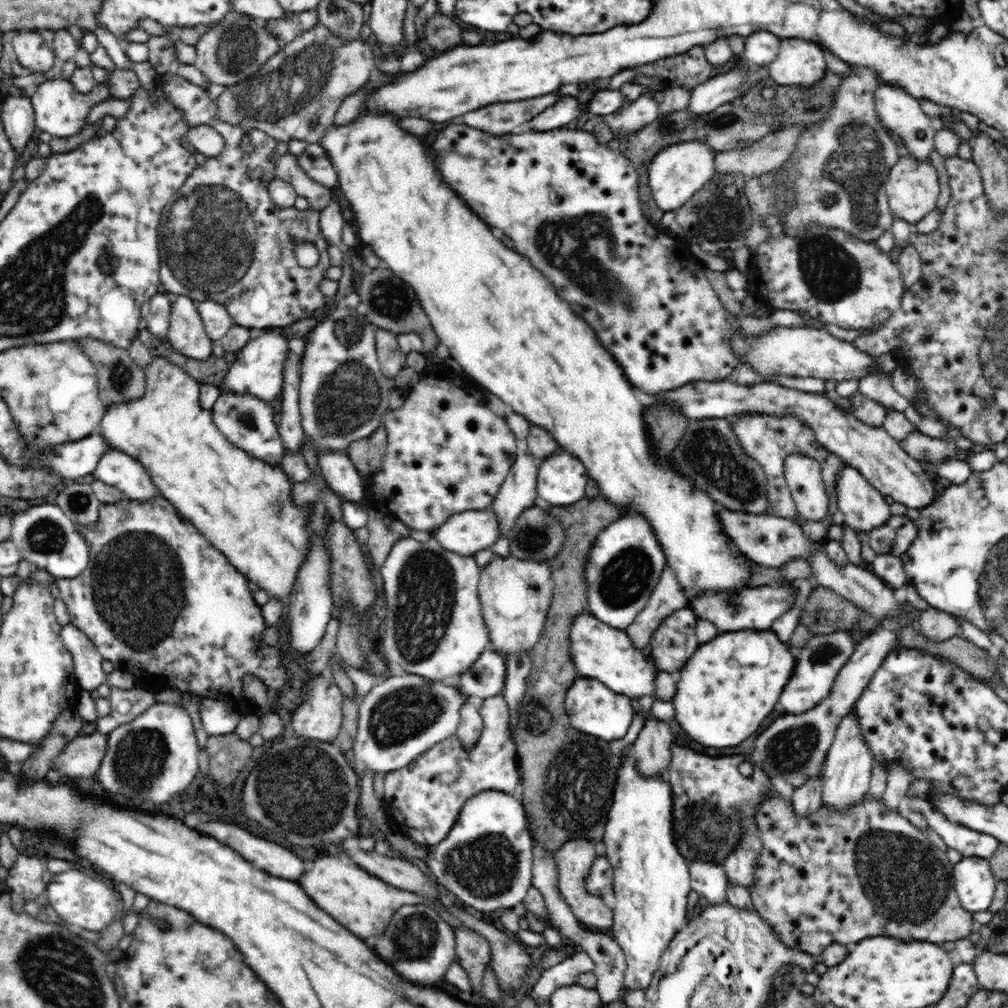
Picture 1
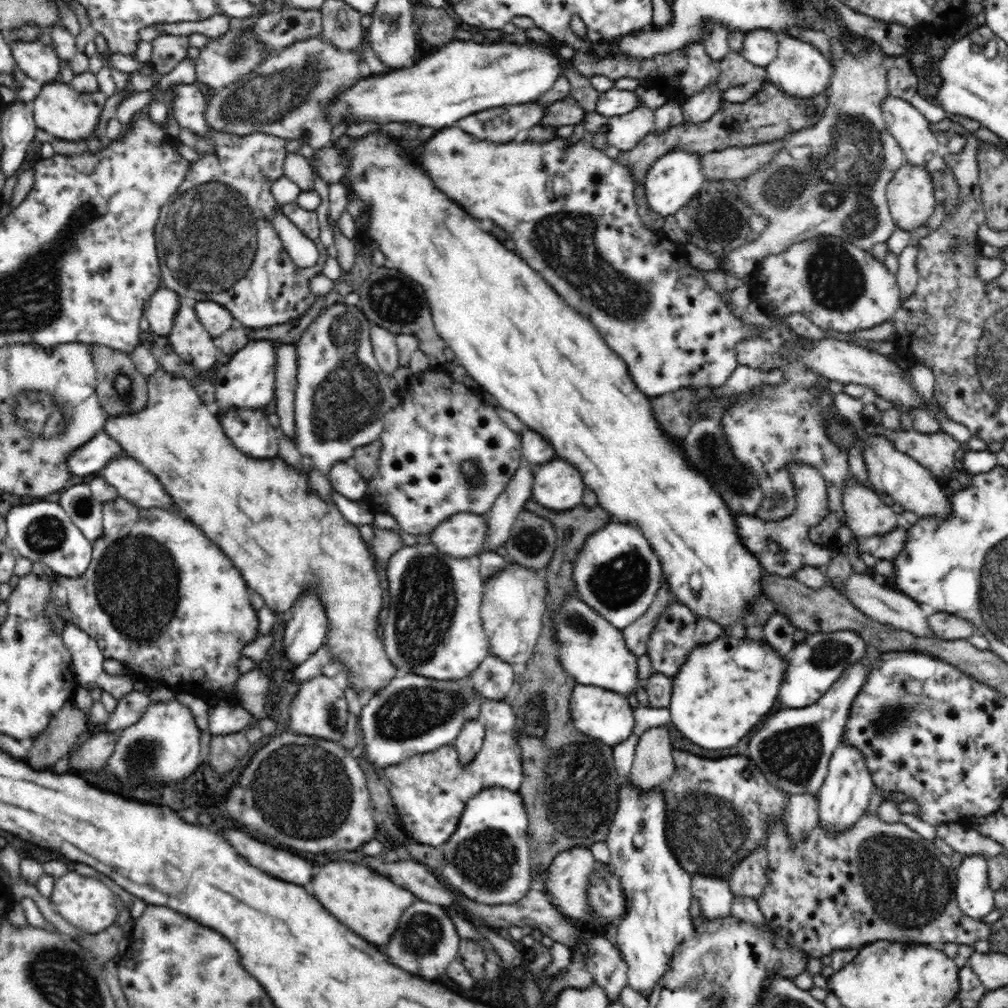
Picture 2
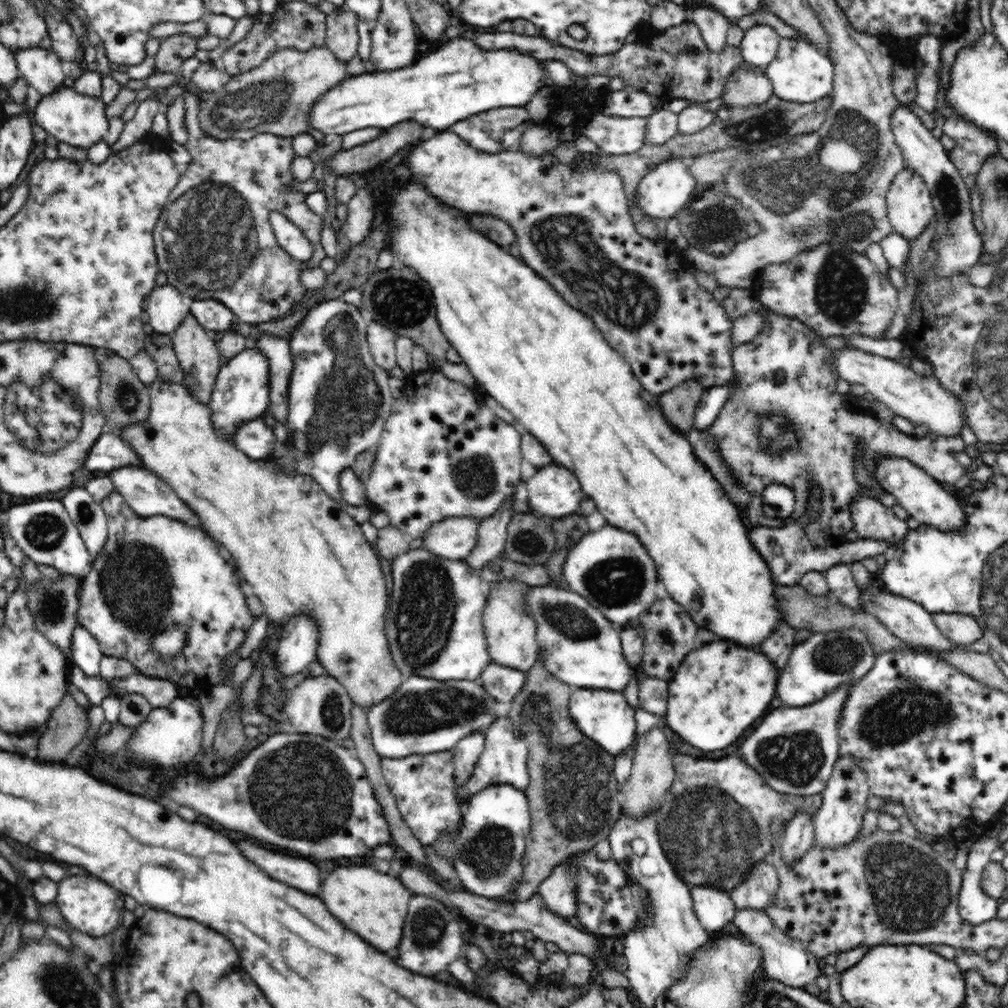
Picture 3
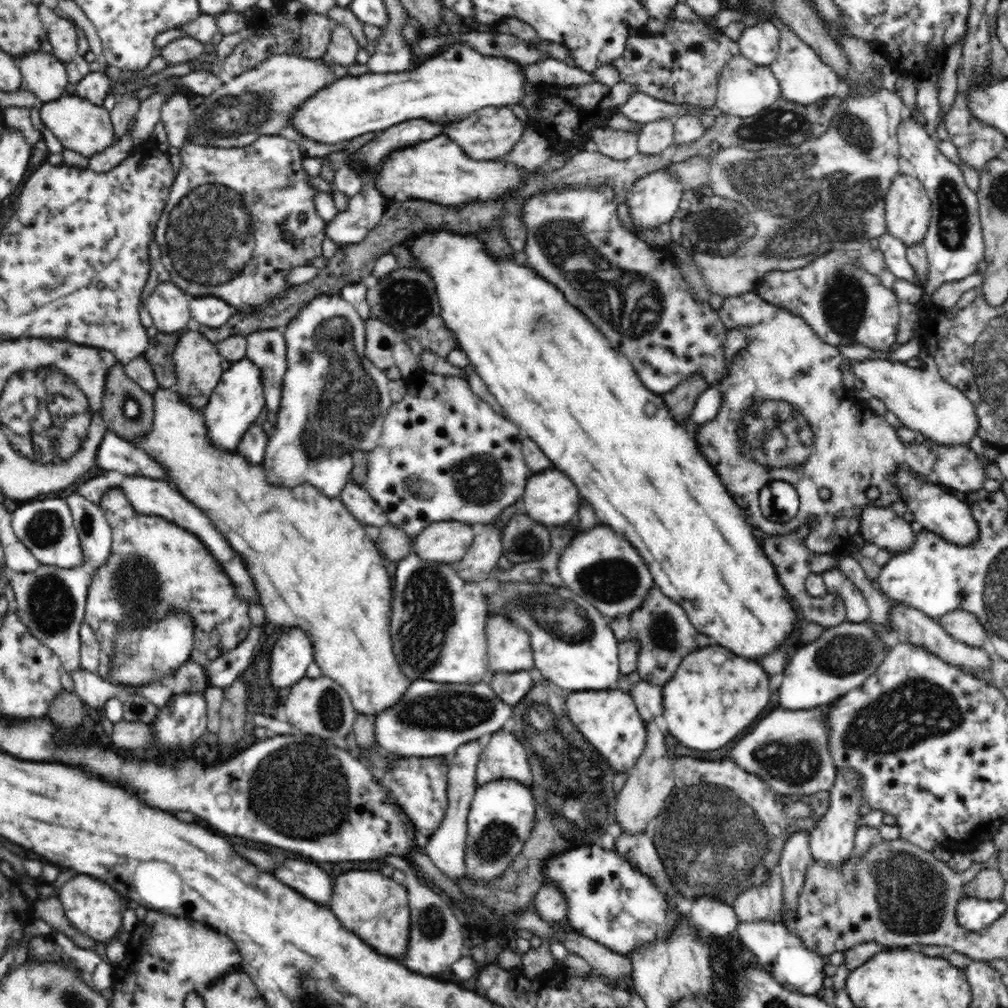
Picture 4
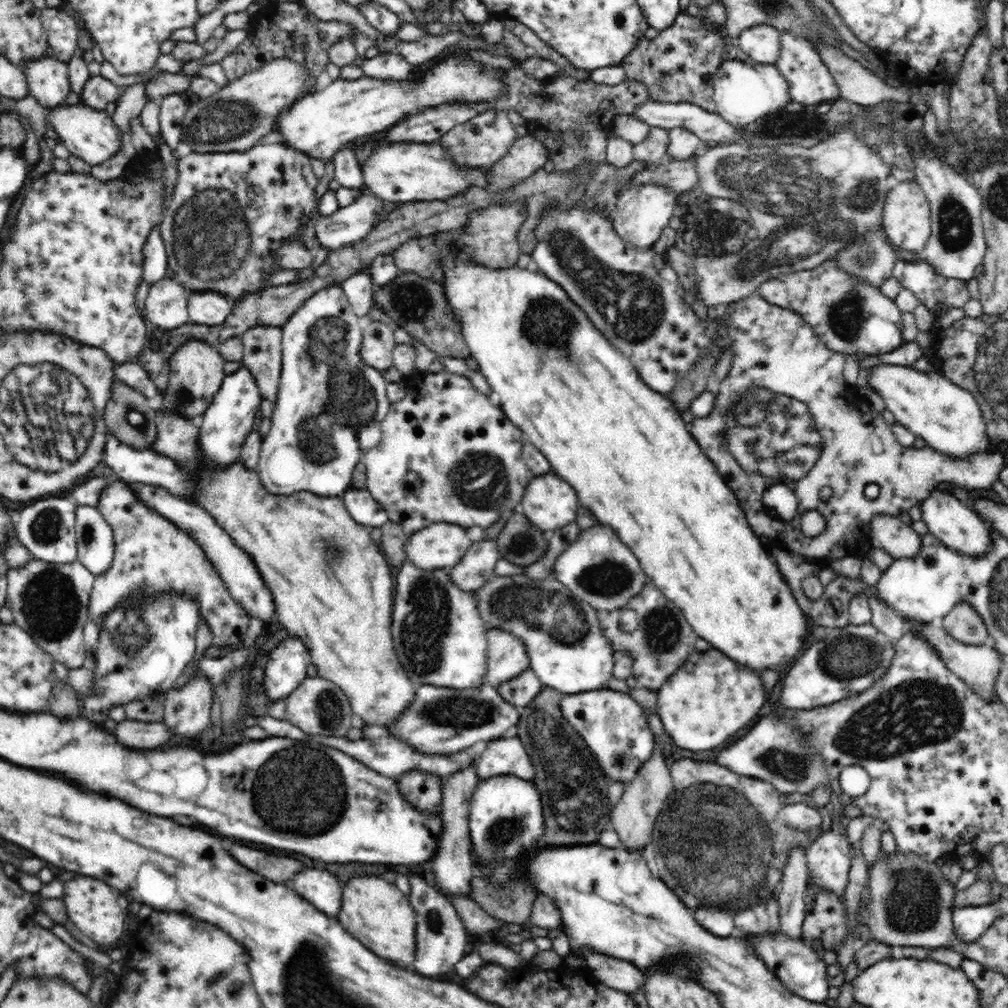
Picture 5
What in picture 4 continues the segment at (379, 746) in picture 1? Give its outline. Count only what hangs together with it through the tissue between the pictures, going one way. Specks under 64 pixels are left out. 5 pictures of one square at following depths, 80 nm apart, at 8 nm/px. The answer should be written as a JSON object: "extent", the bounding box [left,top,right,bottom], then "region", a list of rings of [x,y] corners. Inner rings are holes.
{"extent":[374,680,513,758],"region":[[[412,680],[402,700],[392,708],[374,716],[376,742],[386,754],[393,756],[431,758],[448,757],[467,742],[479,741],[485,735],[492,735],[500,728],[507,727],[512,718],[513,707],[498,698],[487,681],[476,684],[440,684],[431,680]]]}

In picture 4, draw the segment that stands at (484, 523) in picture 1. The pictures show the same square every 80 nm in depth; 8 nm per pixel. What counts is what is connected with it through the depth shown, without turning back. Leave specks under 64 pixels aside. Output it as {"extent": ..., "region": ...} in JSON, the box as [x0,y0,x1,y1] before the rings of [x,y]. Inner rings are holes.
{"extent":[411,520,474,564],"region":[[[457,520],[440,521],[424,528],[411,544],[411,550],[426,562],[454,564],[474,541],[470,524]]]}

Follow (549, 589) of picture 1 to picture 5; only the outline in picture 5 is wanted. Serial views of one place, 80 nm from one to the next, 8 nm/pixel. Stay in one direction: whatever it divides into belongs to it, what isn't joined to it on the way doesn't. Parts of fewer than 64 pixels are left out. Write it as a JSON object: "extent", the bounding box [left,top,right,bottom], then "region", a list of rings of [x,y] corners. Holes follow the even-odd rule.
{"extent":[485,630,531,688],"region":[[[487,630],[487,671],[485,680],[494,688],[516,678],[531,666],[524,643],[511,632]]]}

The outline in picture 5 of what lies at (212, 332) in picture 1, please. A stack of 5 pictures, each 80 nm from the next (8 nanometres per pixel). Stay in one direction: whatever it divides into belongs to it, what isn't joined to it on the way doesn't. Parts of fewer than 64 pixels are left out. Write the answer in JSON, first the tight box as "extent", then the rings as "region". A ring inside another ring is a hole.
{"extent":[187,291,234,327],"region":[[[192,291],[189,292],[187,311],[191,323],[214,327],[229,318],[234,305],[218,292]]]}

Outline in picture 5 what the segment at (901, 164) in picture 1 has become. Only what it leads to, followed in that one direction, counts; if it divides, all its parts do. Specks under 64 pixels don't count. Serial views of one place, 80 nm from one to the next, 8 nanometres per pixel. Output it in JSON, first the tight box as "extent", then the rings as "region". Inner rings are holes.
{"extent":[882,181,931,253],"region":[[[900,181],[888,192],[883,206],[882,227],[898,249],[922,253],[931,234],[931,210],[929,200],[917,181]]]}

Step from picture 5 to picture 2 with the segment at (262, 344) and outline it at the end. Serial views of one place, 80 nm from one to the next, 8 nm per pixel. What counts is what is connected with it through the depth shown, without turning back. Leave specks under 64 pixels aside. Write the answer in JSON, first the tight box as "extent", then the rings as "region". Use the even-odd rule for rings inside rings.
{"extent":[276,341,298,440],"region":[[[276,341],[276,414],[280,431],[295,440],[294,400],[296,400],[296,377],[298,372],[297,350],[294,344]]]}

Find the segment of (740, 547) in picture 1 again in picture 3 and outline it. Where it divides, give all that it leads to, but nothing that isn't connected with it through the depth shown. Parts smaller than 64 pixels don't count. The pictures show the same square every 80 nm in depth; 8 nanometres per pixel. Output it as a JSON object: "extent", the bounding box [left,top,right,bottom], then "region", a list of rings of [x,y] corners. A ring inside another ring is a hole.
{"extent":[746,482,896,586],"region":[[[819,482],[814,483],[812,490],[810,490],[810,504],[808,504],[808,510],[804,514],[802,520],[796,520],[796,522],[789,522],[780,527],[770,528],[769,526],[754,525],[746,522],[746,531],[748,531],[748,537],[754,545],[754,549],[762,555],[762,558],[772,573],[773,580],[779,582],[784,586],[794,586],[799,584],[800,578],[806,574],[806,572],[816,571],[825,572],[828,568],[836,566],[840,563],[852,563],[854,561],[860,561],[866,557],[875,557],[879,554],[886,554],[888,549],[893,549],[896,545],[894,543],[886,543],[884,541],[876,541],[873,539],[859,539],[857,542],[846,543],[840,547],[828,547],[826,549],[814,548],[806,535],[806,524],[812,519],[817,519],[819,515],[819,508],[821,507],[819,498],[822,492],[819,491]]]}

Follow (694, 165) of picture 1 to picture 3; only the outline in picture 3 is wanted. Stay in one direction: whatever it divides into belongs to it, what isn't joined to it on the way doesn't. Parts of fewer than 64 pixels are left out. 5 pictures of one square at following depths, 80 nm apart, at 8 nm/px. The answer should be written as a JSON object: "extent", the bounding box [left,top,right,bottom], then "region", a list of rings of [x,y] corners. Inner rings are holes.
{"extent":[635,158,697,218],"region":[[[672,158],[666,162],[660,162],[644,175],[636,187],[635,206],[646,216],[652,218],[672,218],[688,202],[688,197],[695,189],[697,182],[689,174],[688,162],[690,159]]]}

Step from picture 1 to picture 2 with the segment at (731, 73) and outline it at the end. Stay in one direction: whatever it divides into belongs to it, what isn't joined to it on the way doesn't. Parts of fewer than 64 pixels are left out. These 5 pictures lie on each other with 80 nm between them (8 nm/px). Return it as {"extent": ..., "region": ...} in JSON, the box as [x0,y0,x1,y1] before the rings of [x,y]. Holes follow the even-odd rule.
{"extent":[681,86,724,124],"region":[[[708,86],[694,96],[684,97],[681,106],[683,122],[686,124],[706,122],[724,102],[722,100],[723,92],[724,90],[718,90],[715,86]]]}

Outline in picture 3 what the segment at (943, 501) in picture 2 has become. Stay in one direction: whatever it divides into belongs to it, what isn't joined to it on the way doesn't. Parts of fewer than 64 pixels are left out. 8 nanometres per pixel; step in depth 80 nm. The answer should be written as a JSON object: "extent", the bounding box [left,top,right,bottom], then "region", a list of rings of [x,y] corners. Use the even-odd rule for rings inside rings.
{"extent":[874,458,966,532],"region":[[[876,458],[876,472],[874,480],[878,481],[882,488],[893,494],[896,502],[906,510],[910,517],[914,517],[920,524],[929,524],[942,532],[958,532],[966,524],[964,509],[959,499],[948,493],[925,470],[918,468],[913,462],[905,458]]]}

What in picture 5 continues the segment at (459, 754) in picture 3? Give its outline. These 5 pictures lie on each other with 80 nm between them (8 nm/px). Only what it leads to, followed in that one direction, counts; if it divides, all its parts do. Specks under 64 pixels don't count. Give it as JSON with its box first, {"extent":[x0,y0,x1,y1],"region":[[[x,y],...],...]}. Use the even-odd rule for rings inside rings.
{"extent":[432,764,480,898],"region":[[[477,764],[469,765],[468,769],[456,772],[452,777],[444,778],[442,789],[442,838],[438,846],[438,854],[432,860],[432,872],[436,876],[436,886],[445,896],[465,896],[470,898],[471,883],[475,876],[471,861],[471,845],[469,834],[469,810],[473,790],[480,782],[477,776]]]}

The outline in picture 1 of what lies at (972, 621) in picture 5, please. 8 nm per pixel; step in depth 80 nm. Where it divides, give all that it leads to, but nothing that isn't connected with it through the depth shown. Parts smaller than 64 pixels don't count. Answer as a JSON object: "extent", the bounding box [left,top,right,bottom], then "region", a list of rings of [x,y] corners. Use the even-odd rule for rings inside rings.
{"extent":[915,607,960,641],"region":[[[930,607],[921,611],[915,622],[916,628],[933,641],[945,641],[958,634],[960,625],[953,614]]]}

